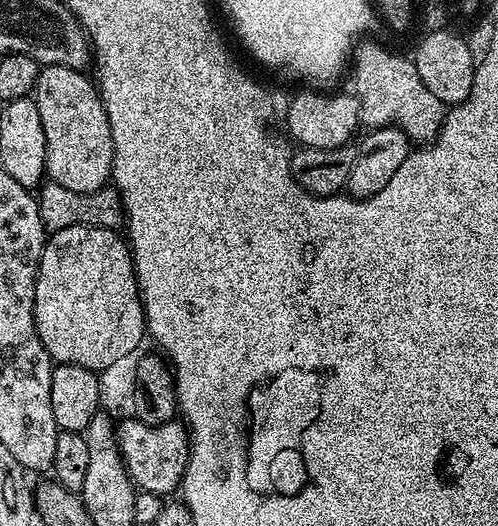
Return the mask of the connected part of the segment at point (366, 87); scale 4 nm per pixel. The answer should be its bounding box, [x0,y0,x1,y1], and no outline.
[351,43,447,146]

